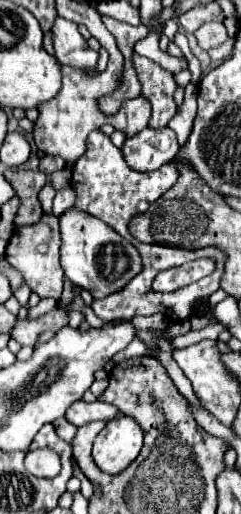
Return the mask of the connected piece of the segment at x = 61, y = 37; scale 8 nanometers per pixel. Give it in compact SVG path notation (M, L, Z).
M56 17L50 33L52 33L52 45L56 51L56 59L60 63L84 69L90 75L96 73L92 67L98 61L98 53L88 47L86 39L78 33L76 23Z

